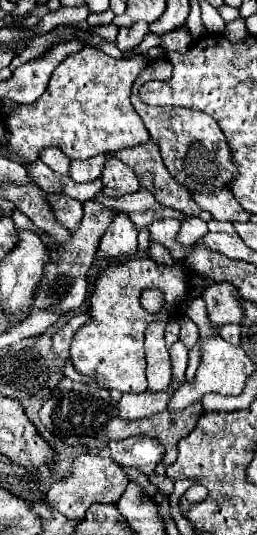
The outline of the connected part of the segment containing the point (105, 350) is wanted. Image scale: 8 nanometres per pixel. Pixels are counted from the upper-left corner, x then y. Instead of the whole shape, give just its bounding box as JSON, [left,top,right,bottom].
[70,258,188,392]

